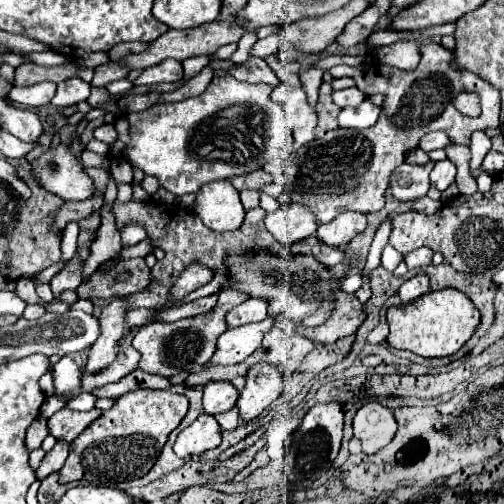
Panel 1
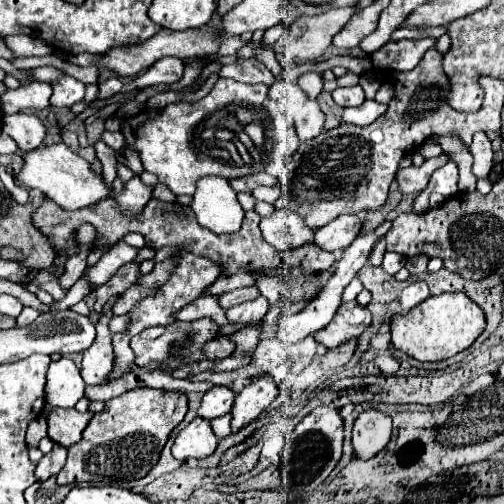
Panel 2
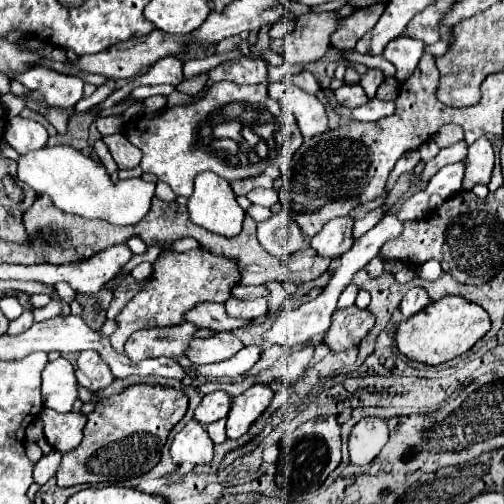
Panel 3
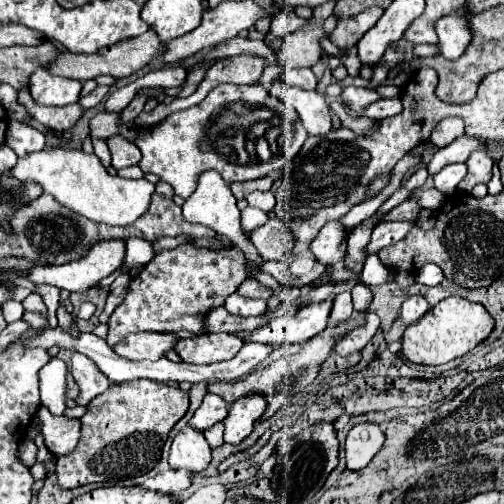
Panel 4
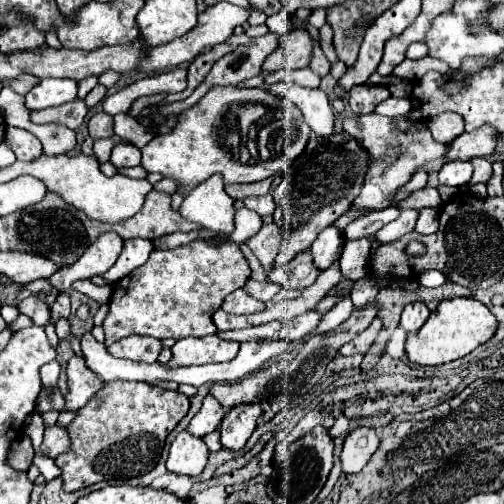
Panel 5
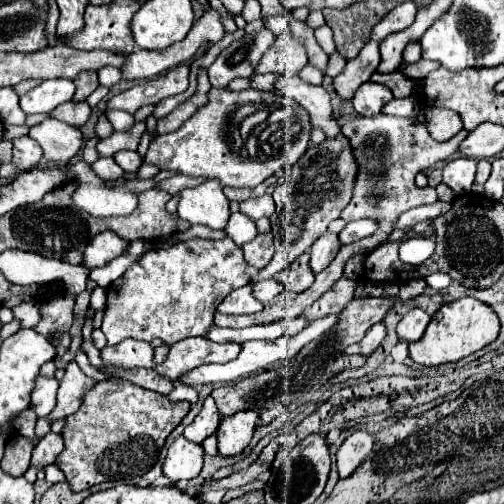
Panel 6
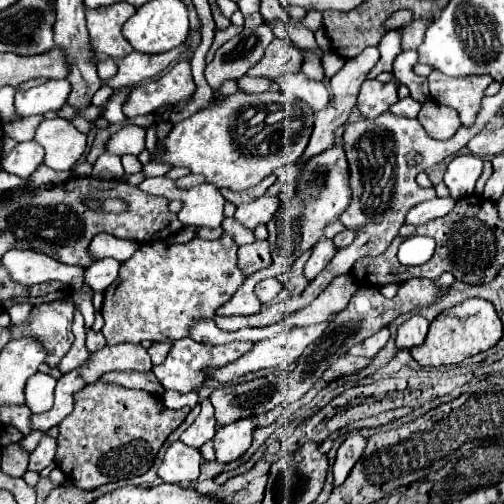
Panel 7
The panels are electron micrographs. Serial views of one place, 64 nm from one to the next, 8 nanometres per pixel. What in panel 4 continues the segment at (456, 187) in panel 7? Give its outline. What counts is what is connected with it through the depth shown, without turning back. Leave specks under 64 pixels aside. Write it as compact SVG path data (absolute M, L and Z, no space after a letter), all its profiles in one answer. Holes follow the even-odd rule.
M448 164L448 166L444 166L444 168L434 176L434 186L436 186L442 194L454 192L456 186L460 184L460 180L466 176L466 172L468 172L466 164Z

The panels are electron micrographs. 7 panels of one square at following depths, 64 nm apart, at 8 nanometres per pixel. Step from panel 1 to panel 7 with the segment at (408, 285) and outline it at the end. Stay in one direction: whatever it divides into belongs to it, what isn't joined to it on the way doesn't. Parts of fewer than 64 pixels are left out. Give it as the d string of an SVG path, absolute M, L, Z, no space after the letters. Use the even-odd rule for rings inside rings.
M412 316L398 328L396 336L396 348L398 350L410 350L414 346L420 346L428 332L428 320L422 316Z

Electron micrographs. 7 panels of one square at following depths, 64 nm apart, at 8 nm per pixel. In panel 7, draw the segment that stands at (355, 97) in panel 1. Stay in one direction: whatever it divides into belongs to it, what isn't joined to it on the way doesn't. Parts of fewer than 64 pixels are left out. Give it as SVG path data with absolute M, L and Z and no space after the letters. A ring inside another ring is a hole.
M366 80L360 88L358 96L358 110L364 118L376 118L386 112L392 104L398 102L398 82L378 82Z

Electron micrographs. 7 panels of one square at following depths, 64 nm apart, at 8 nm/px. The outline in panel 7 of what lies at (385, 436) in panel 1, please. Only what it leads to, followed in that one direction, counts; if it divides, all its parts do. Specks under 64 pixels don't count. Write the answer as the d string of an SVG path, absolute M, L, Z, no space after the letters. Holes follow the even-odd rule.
M350 434L344 442L342 442L342 446L338 448L338 452L336 452L336 462L334 462L334 466L332 466L332 474L334 474L334 488L336 486L340 486L344 480L346 480L346 476L350 474L350 470L352 470L352 466L358 462L358 458L362 456L362 452L364 452L364 448L366 448L366 438L362 438L360 434Z

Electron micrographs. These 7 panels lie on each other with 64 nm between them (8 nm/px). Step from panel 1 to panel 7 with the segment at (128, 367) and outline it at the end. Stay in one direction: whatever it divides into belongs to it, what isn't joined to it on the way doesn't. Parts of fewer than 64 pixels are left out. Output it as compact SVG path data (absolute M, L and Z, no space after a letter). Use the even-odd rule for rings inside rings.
M222 234L218 240L202 240L194 238L188 244L166 244L166 242L148 242L142 244L134 256L122 262L118 278L110 284L104 292L102 316L104 328L102 334L107 345L122 344L122 342L142 342L142 340L180 340L188 336L190 324L198 318L214 318L214 312L228 302L228 296L236 292L236 288L244 282L244 274L236 266L236 250L238 244L232 240L230 234Z

